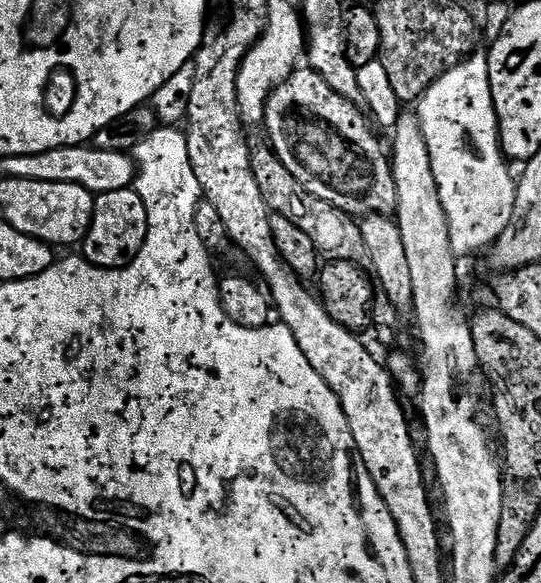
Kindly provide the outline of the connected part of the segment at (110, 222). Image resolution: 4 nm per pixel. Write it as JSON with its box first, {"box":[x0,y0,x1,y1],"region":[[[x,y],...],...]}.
{"box":[81,188,149,271],"region":[[[134,188],[98,194],[91,226],[81,242],[83,260],[106,271],[126,269],[131,260],[143,250],[148,224],[149,215],[145,211],[145,203],[141,203],[141,195],[137,195]]]}

